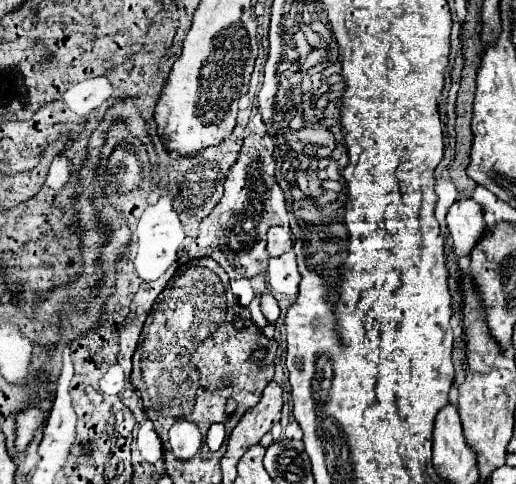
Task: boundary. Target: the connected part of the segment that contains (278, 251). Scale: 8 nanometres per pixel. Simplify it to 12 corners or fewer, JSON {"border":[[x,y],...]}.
{"border":[[282,227],[268,229],[266,251],[272,257],[292,247]]}

